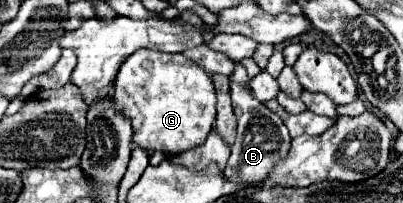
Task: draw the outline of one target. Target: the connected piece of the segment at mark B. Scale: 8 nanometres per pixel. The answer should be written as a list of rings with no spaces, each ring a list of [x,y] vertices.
[[[236,63],[236,71],[230,77],[230,93],[232,93],[234,113],[238,117],[238,135],[236,135],[236,143],[232,145],[228,167],[224,171],[224,179],[242,183],[242,185],[260,185],[272,173],[276,163],[282,157],[286,157],[286,153],[290,149],[290,135],[288,135],[286,125],[282,123],[282,119],[276,113],[272,113],[270,109],[266,109],[252,95],[252,91],[246,91],[242,87],[242,83],[246,83],[246,81],[250,81],[250,79],[244,73],[244,67],[240,67],[240,63]]]

